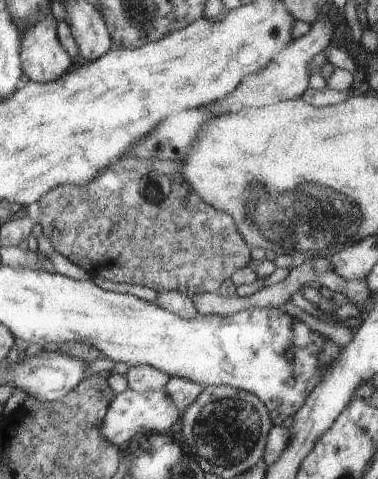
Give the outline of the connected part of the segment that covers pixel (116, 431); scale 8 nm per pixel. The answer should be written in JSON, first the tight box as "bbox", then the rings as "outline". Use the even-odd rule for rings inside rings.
{"bbox":[103,388,181,447],"outline":[[[127,388],[116,395],[108,407],[108,413],[103,421],[103,437],[109,443],[121,447],[125,442],[139,434],[147,434],[153,431],[169,432],[169,429],[177,418],[181,417],[180,409],[173,403],[171,396],[162,390],[153,390],[139,393]]]}

